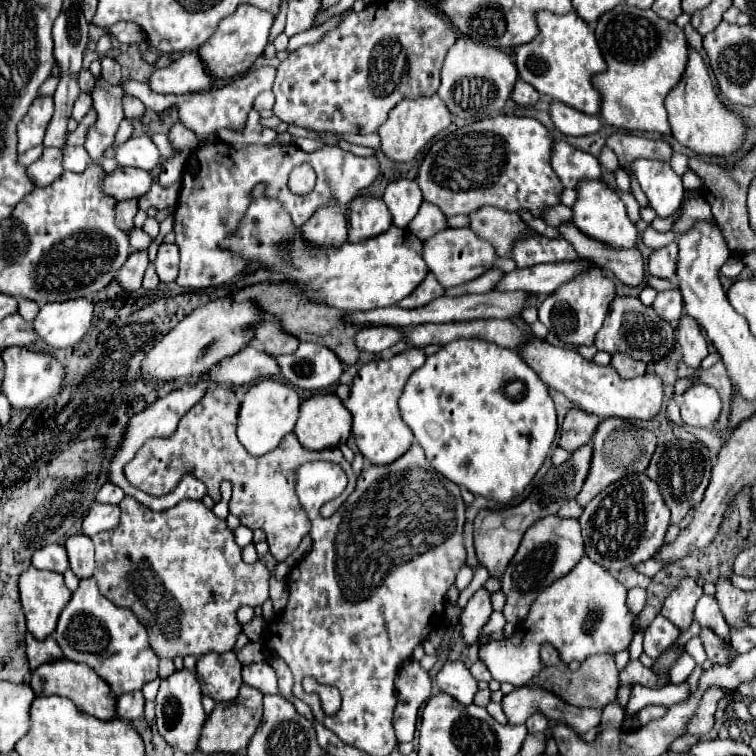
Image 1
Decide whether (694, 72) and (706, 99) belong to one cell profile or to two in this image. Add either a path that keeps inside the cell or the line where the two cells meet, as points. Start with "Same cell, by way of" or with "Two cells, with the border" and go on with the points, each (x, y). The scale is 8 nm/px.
Same cell, by way of (701, 86)

